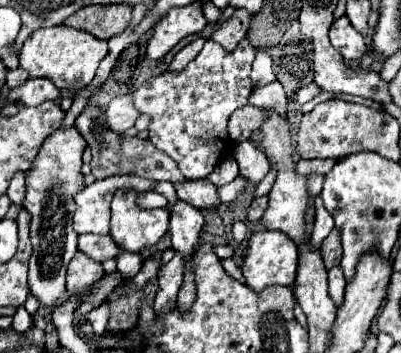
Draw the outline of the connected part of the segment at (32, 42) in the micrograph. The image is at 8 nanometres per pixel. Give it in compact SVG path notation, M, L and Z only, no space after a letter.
M67 26L39 28L35 30L19 50L19 66L29 72L31 78L47 78L57 88L81 90L91 84L99 62L107 56L107 42L91 36L89 32L81 32Z

